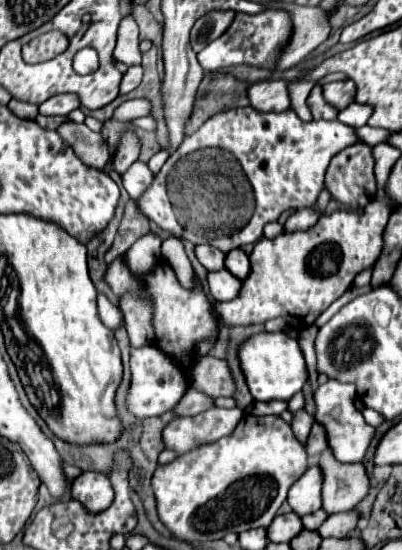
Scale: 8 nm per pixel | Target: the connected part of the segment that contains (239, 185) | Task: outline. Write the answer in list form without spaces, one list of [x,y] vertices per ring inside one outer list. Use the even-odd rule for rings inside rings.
[[[250,106],[226,110],[206,120],[198,132],[184,138],[184,142],[170,154],[162,170],[154,176],[150,188],[138,200],[138,208],[162,230],[178,238],[190,240],[192,244],[210,244],[222,252],[230,252],[260,240],[264,224],[278,220],[280,212],[288,208],[300,210],[312,206],[322,192],[330,160],[356,142],[356,128],[342,124],[340,120],[302,122],[292,108],[280,114],[258,112]],[[250,188],[254,196],[254,214],[250,214]]]

